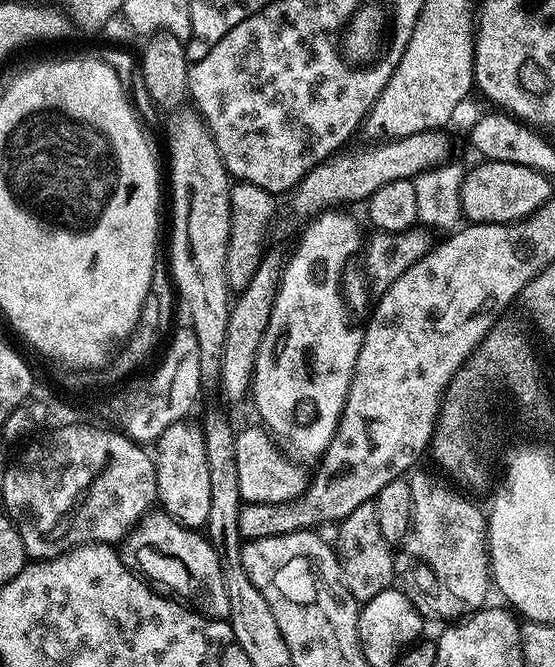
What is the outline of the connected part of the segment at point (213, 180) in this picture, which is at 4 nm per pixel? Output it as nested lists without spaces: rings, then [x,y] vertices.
[[[199,111],[180,112],[168,124],[168,168],[172,171],[172,262],[170,280],[176,283],[188,307],[190,327],[198,338],[201,359],[201,389],[206,397],[221,391],[222,360],[226,354],[226,326],[230,311],[230,289],[226,278],[226,250],[230,242],[230,194],[228,168],[218,154],[211,130]]]

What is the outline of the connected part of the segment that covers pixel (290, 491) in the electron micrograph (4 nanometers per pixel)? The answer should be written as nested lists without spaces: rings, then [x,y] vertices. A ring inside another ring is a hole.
[[[263,426],[239,429],[236,432],[241,501],[250,504],[277,504],[283,500],[294,500],[308,489],[309,473],[304,473],[294,461],[287,460],[280,453],[279,446],[281,447],[270,435],[268,429]]]

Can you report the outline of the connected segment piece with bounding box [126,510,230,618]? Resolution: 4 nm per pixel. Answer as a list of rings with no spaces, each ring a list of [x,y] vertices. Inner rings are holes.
[[[152,510],[141,517],[128,533],[127,544],[130,560],[132,555],[131,563],[149,581],[155,582],[161,589],[169,588],[164,590],[177,597],[186,598],[187,603],[196,611],[203,612],[205,617],[227,617],[230,598],[226,598],[226,582],[222,582],[222,566],[218,562],[218,554],[207,535],[179,524],[163,510]]]

